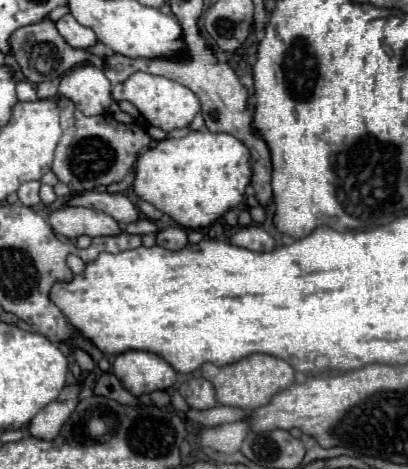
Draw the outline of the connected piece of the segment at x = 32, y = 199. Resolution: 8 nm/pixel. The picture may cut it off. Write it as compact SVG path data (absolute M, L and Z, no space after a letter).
M32 180L32 182L24 182L20 188L18 188L18 196L20 196L20 202L24 206L36 206L40 202L38 198L38 188L40 188L40 182Z

